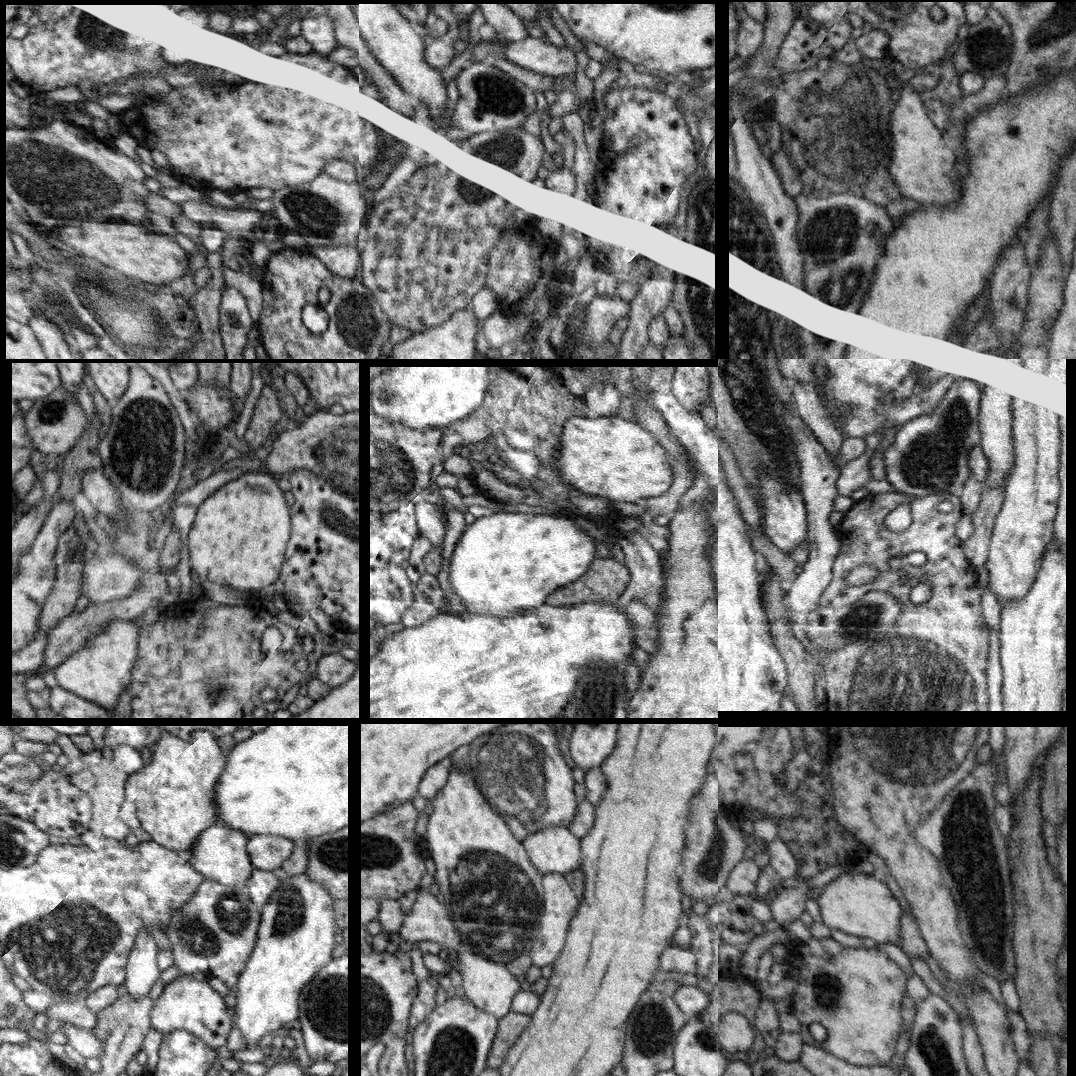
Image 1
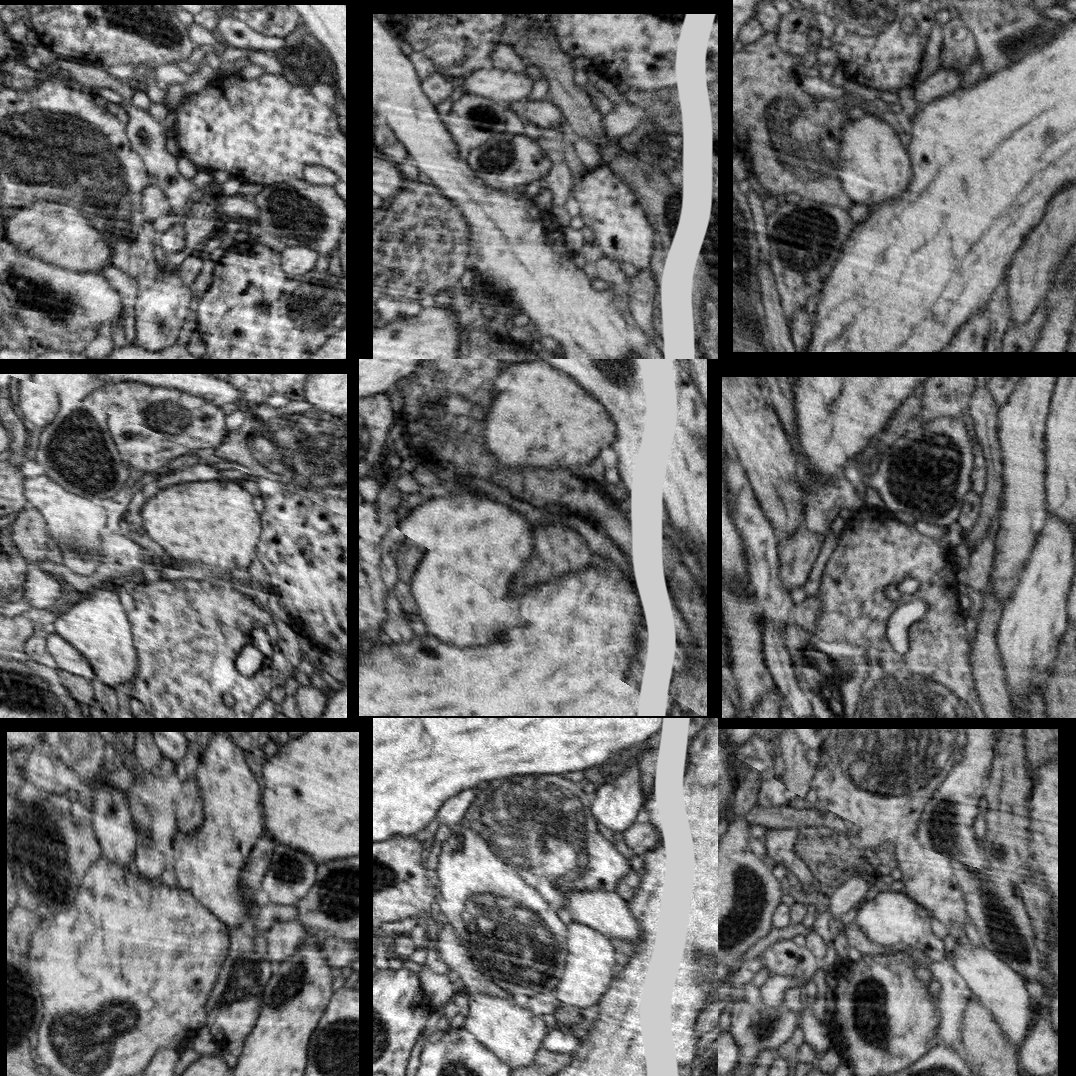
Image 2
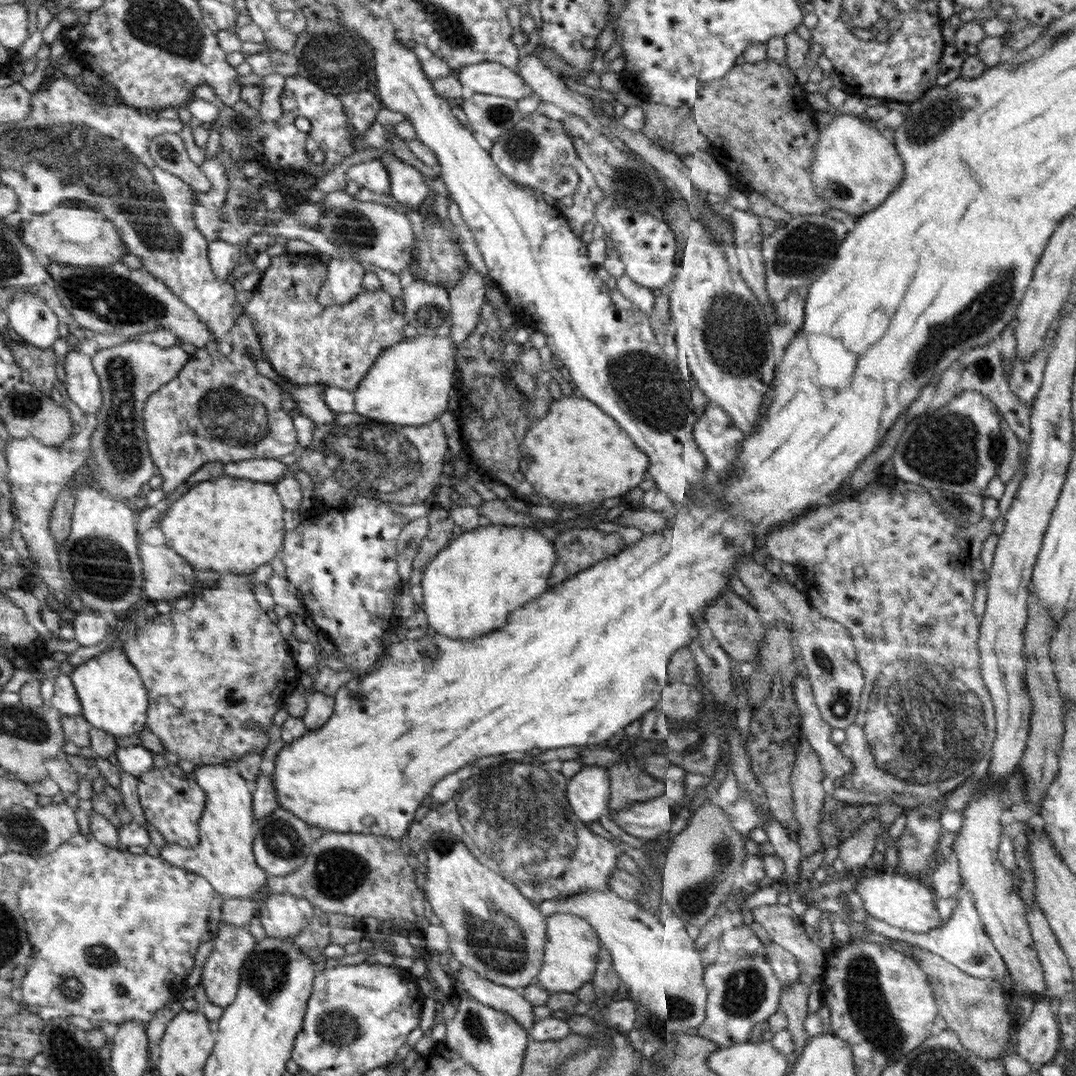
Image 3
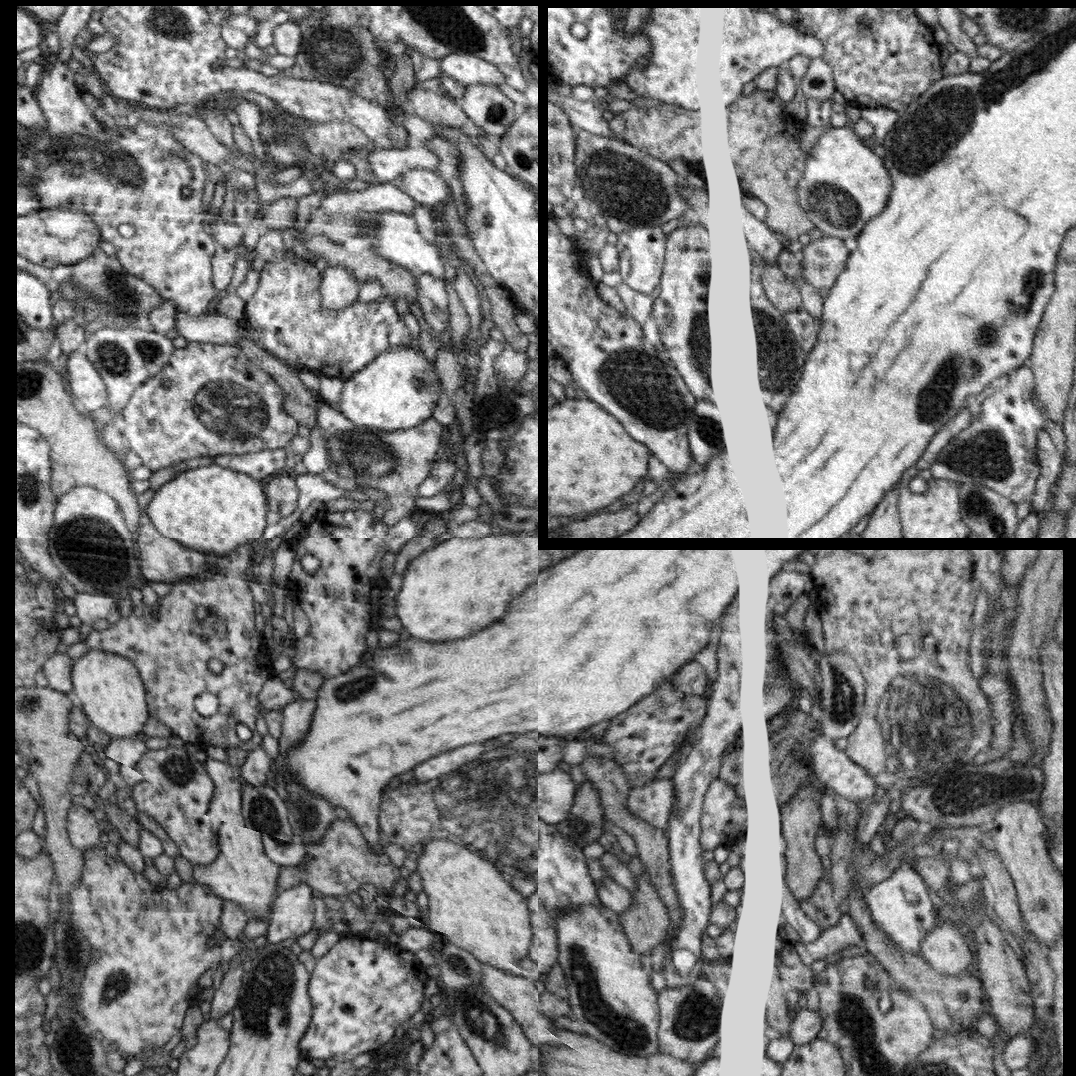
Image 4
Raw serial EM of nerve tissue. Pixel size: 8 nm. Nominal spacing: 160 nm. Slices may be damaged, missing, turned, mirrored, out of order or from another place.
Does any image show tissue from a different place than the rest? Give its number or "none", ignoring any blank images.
none

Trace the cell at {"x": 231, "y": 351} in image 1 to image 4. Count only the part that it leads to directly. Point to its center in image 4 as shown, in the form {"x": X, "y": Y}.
{"x": 136, "y": 177}

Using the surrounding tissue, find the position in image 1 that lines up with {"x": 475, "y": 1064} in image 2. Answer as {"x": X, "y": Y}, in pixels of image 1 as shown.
{"x": 467, "y": 1039}

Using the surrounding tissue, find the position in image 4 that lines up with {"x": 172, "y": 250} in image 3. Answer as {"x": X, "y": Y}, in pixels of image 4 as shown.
{"x": 170, "y": 244}

